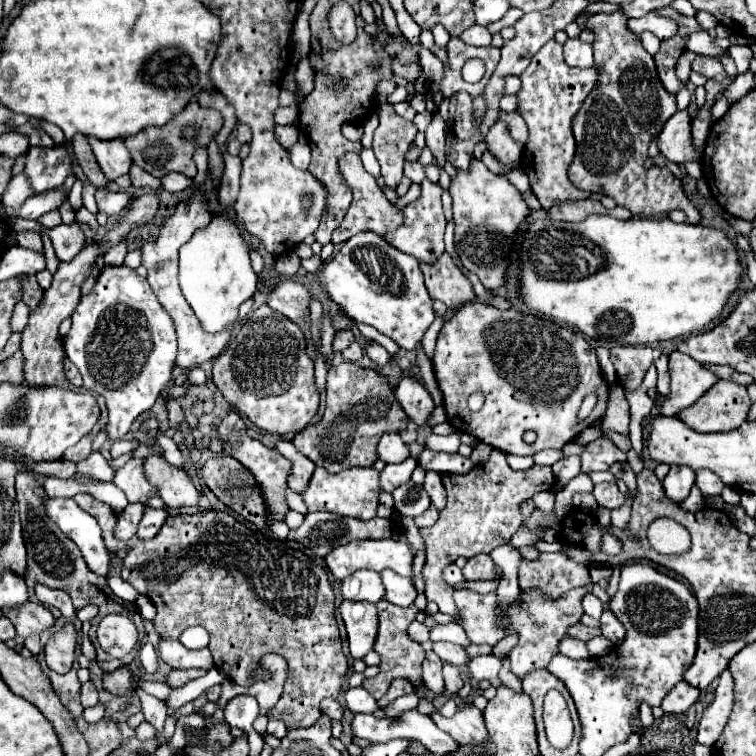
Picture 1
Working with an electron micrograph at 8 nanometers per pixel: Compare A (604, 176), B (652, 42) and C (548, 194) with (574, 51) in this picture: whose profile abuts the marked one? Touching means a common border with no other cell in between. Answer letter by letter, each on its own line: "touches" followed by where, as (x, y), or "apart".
A: touches (593, 54)
B: apart
C: touches (571, 65)

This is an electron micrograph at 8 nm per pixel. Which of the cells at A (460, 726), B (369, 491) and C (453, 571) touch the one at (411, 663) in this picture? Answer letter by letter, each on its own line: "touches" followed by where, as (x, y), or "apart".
A: apart
B: apart
C: apart

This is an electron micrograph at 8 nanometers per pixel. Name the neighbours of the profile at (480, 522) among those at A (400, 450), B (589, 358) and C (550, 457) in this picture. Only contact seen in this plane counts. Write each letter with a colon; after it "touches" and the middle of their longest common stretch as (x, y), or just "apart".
A: apart
B: touches (500, 450)
C: touches (543, 464)

